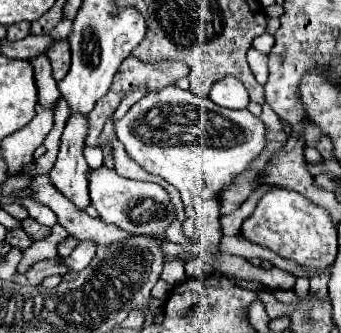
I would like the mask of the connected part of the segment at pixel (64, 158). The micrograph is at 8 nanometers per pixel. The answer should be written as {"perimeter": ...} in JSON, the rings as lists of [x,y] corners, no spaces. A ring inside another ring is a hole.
{"perimeter":[[[73,113],[61,137],[57,163],[49,171],[51,183],[81,211],[85,211],[85,207],[91,205],[89,187],[87,187],[89,169],[83,157],[85,135],[87,135],[87,117]]]}

